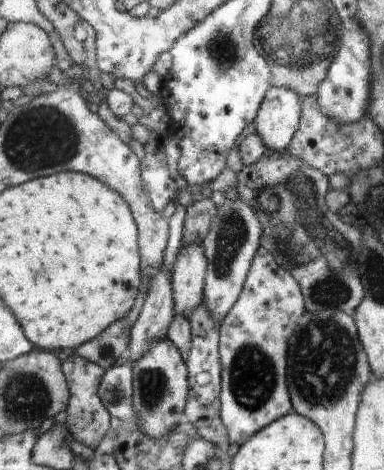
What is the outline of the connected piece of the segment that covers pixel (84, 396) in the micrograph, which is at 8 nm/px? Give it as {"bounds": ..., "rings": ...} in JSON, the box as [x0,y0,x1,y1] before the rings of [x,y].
{"bounds":[62,355,110,447],"rings":[[[72,355],[63,361],[63,373],[67,383],[71,386],[71,403],[69,409],[62,413],[62,422],[72,440],[77,440],[87,447],[97,447],[107,433],[110,425],[110,413],[103,407],[99,399],[98,387],[105,373],[99,365],[82,359],[79,355]]]}

